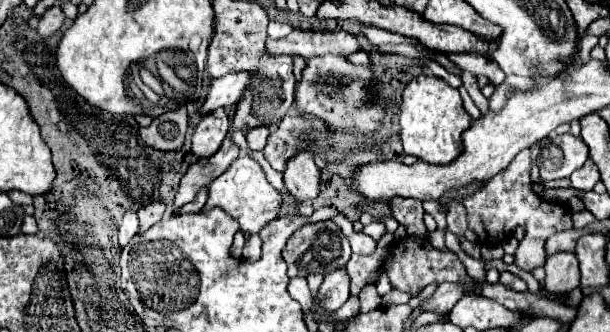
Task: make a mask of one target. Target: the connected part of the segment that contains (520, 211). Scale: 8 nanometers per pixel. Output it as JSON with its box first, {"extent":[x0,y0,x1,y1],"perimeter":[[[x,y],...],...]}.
{"extent":[462,148,572,272],"perimeter":[[[528,148],[516,156],[516,162],[512,162],[508,170],[502,170],[500,174],[496,174],[496,178],[484,182],[476,192],[466,196],[462,202],[468,210],[468,226],[476,232],[480,242],[502,242],[506,236],[512,234],[516,226],[524,226],[528,236],[524,236],[524,240],[520,242],[518,266],[528,272],[546,262],[544,254],[546,238],[556,232],[572,228],[572,218],[566,206],[544,204],[544,200],[532,190],[530,168],[532,168],[532,152]]]}

